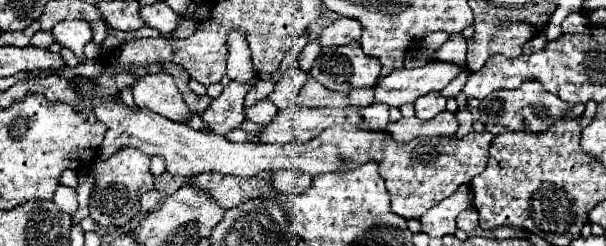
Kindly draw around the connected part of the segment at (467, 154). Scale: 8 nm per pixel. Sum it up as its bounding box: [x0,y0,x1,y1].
[97,100,493,220]

